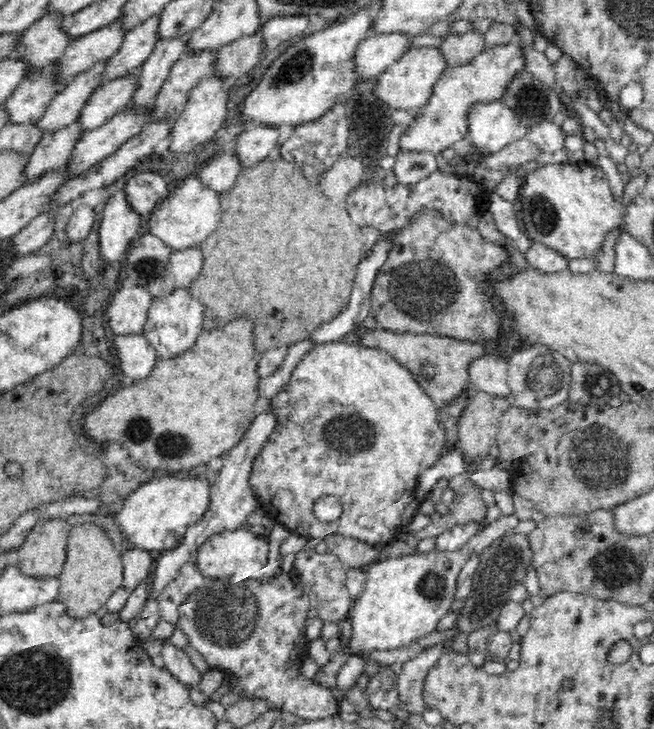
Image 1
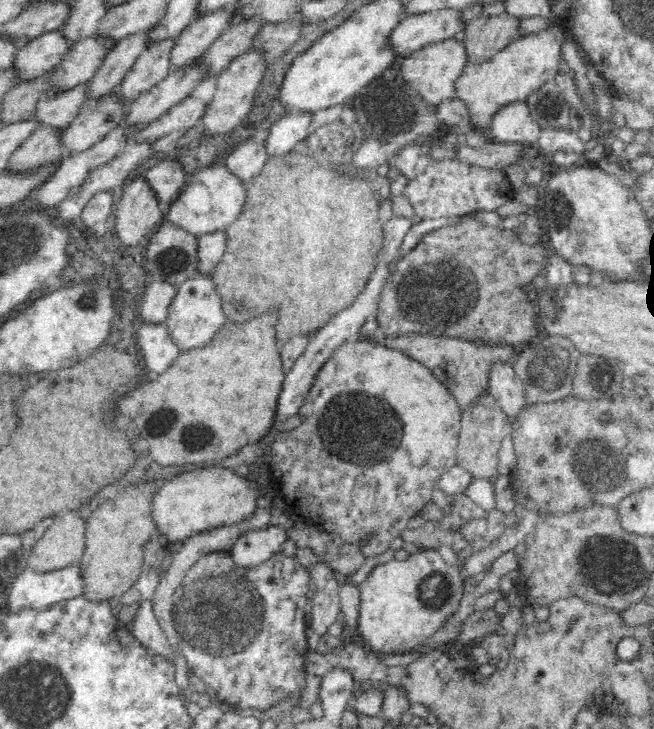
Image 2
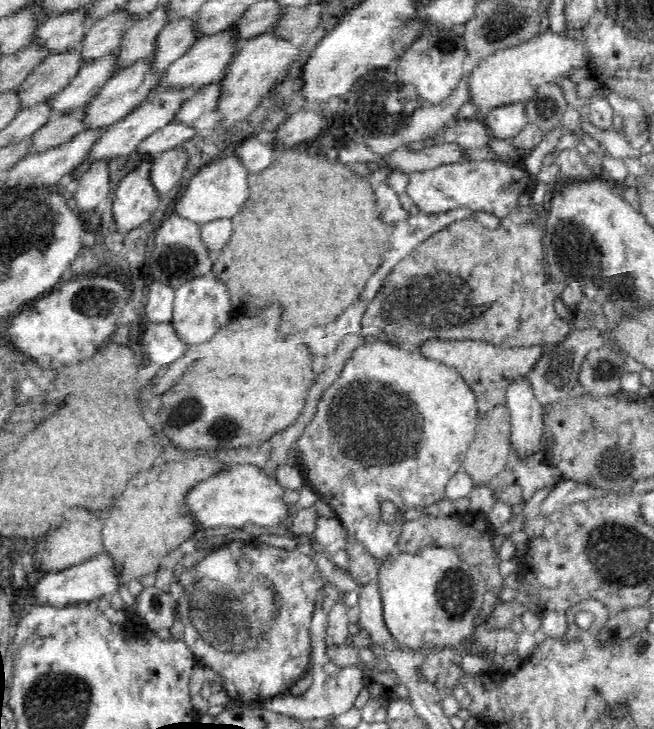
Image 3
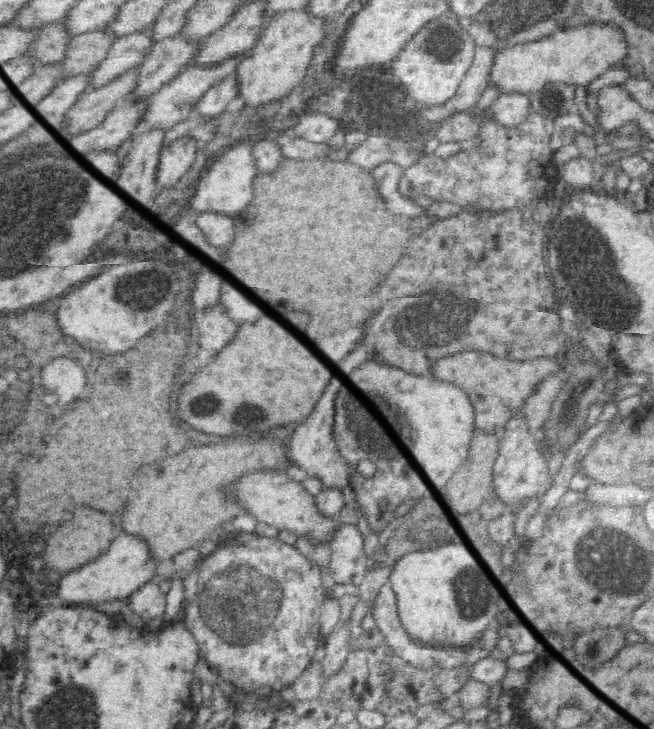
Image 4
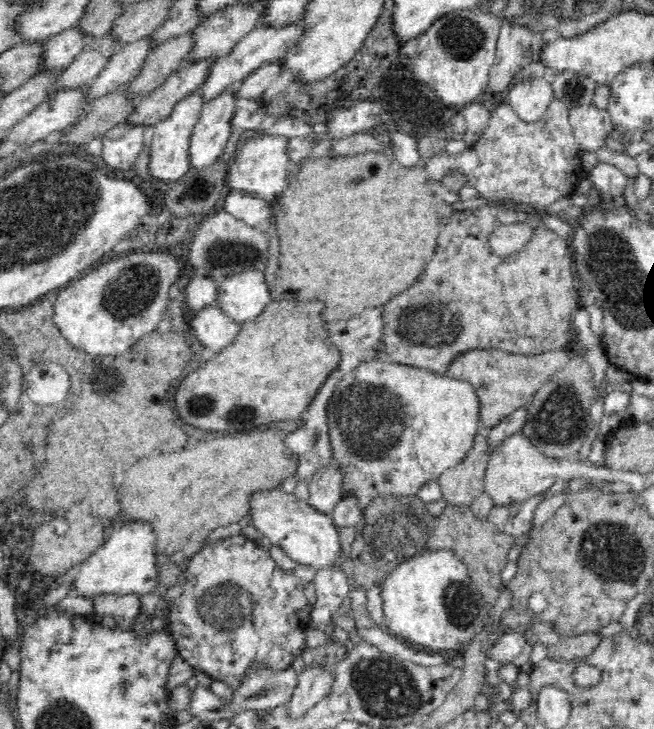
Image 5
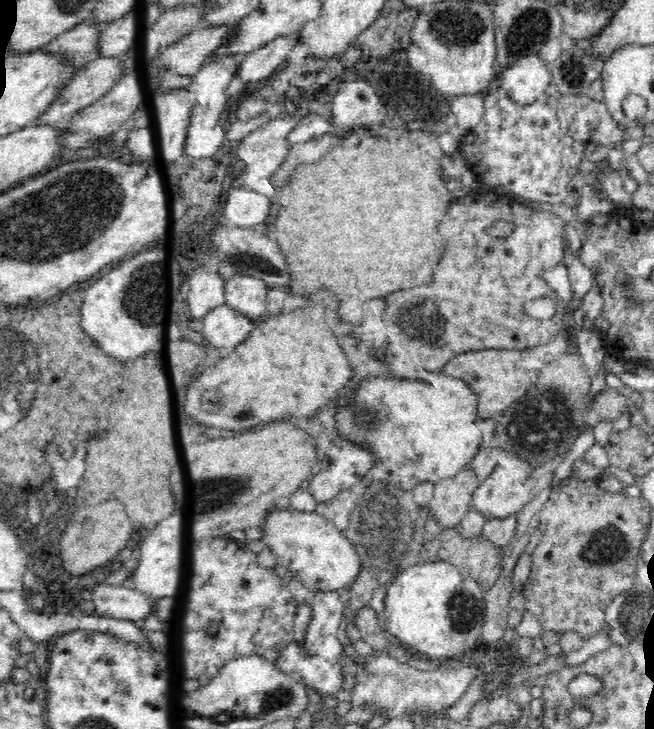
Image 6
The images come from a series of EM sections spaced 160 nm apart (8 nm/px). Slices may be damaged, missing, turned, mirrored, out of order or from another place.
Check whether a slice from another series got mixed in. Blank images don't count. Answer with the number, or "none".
none

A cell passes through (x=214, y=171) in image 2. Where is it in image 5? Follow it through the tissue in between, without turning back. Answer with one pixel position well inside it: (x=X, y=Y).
(x=263, y=167)

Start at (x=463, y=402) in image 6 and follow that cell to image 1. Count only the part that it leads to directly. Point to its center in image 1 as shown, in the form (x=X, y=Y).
(x=354, y=423)

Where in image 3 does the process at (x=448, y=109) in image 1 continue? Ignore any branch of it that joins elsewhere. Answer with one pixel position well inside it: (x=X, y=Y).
(x=513, y=75)

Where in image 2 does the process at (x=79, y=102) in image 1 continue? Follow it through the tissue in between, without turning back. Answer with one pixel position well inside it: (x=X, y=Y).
(x=122, y=60)

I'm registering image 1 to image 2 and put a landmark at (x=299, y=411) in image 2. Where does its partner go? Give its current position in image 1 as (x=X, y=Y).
(x=290, y=414)

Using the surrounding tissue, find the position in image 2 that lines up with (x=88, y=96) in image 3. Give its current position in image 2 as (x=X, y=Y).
(x=100, y=93)

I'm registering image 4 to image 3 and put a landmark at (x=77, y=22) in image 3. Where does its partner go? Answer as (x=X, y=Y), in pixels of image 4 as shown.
(x=71, y=24)

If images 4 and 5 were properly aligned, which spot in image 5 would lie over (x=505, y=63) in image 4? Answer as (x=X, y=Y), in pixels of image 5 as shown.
(x=519, y=61)

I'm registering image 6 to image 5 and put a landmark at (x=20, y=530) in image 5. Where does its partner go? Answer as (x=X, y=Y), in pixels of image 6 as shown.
(x=41, y=536)

